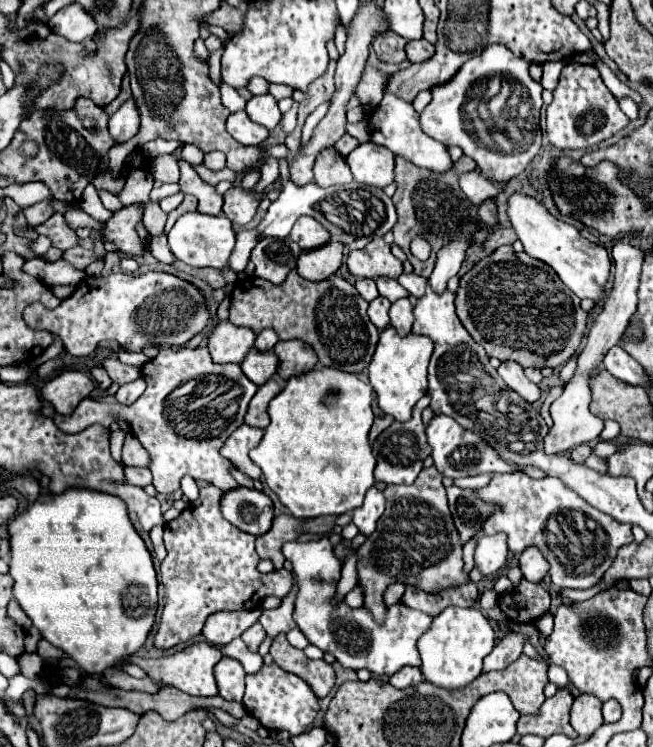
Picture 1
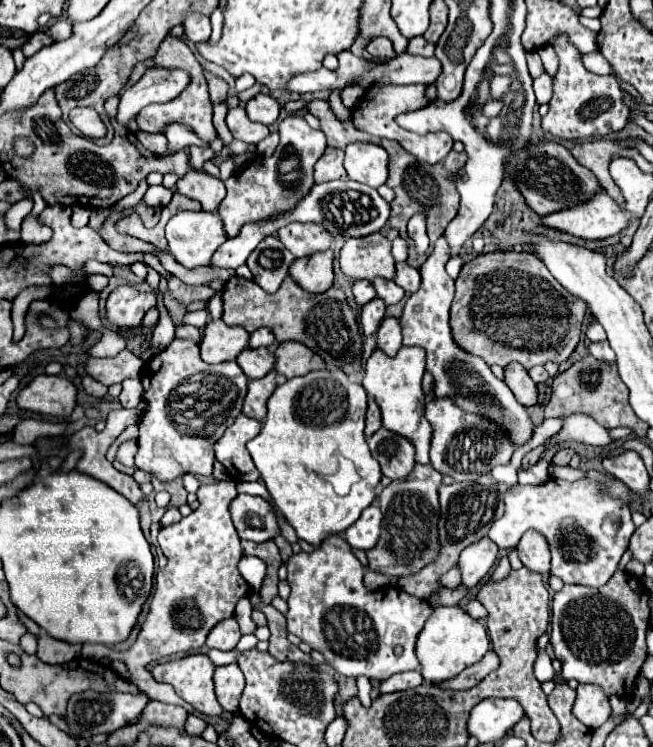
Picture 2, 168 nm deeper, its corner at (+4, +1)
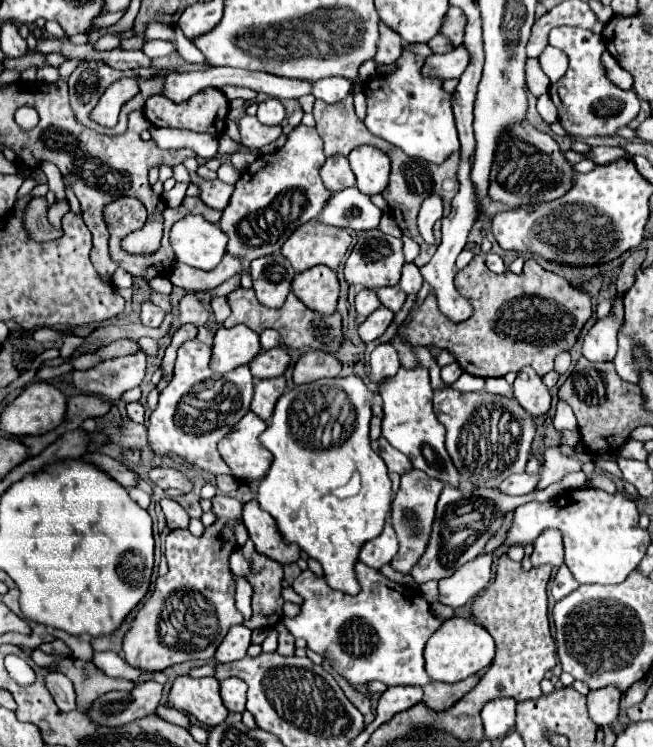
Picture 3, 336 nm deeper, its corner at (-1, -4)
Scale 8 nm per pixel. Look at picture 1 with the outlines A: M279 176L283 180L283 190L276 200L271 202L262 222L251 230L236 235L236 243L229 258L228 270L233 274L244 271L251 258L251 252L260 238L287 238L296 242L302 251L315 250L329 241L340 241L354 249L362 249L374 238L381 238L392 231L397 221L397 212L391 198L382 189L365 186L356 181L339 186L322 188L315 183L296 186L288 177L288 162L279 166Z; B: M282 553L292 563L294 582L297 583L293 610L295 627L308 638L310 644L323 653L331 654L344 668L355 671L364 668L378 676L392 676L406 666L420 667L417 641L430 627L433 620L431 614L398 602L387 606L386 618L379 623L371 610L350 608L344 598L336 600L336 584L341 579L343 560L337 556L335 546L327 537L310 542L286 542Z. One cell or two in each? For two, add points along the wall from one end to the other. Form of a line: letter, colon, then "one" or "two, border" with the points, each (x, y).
A: two, border (289, 236), (289, 231), (293, 224), (301, 216), (310, 216), (329, 233), (332, 239)
B: one

